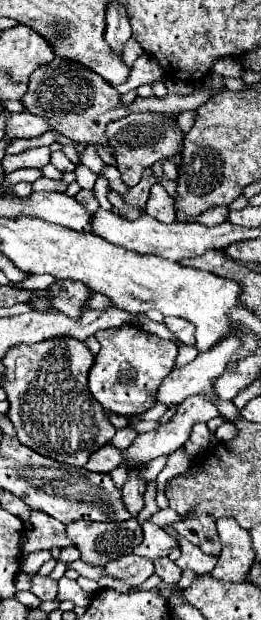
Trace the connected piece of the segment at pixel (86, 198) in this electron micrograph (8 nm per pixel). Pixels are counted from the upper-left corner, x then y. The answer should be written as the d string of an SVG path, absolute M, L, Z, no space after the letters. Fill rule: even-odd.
M78 191L78 195L74 197L86 211L90 211L90 213L94 213L94 211L98 211L100 207L98 207L98 201L96 201L96 197L94 197L94 193L92 191Z

